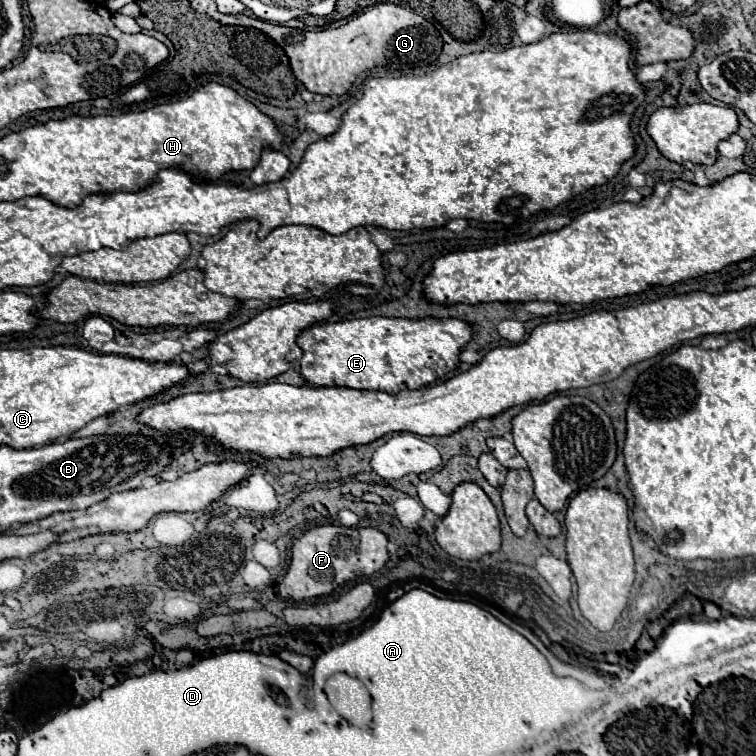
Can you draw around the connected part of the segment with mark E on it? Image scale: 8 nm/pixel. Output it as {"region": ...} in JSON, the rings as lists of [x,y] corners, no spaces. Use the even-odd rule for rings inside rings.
{"region":[[[360,318],[360,320],[342,320],[326,322],[304,330],[298,336],[298,346],[302,348],[300,374],[308,386],[314,388],[354,388],[354,390],[378,390],[388,394],[398,394],[400,390],[418,390],[426,384],[432,384],[446,374],[458,368],[458,354],[464,344],[472,338],[472,330],[462,320],[406,320],[406,318]]]}

